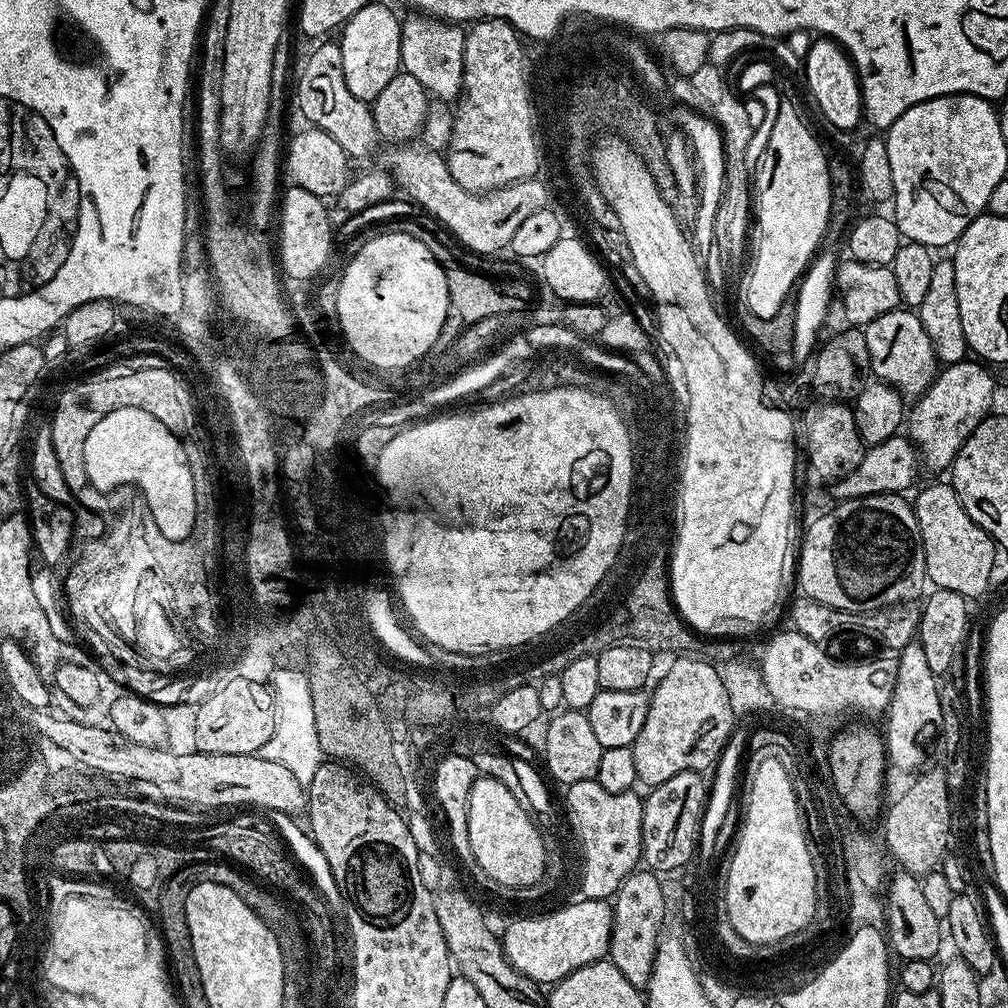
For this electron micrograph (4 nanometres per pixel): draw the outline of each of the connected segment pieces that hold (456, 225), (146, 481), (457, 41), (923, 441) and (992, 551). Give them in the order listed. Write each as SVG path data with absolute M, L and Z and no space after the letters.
M396 146L391 150L388 156L387 171L391 172L395 187L400 188L412 200L417 200L430 215L436 220L441 220L466 247L472 252L481 252L482 255L488 256L491 252L500 252L509 247L514 238L514 233L518 231L518 226L530 214L535 214L537 210L549 207L548 188L540 181L540 178L529 178L527 180L516 180L504 188L496 188L493 192L487 194L477 194L467 192L454 178L448 169L447 159L443 155L428 151L423 146Z
M137 408L110 410L106 418L102 418L102 422L98 422L98 426L94 426L94 430L88 432L84 443L84 461L88 483L97 493L120 487L124 482L134 482L134 486L140 488L150 500L151 508L155 509L156 520L159 521L162 534L184 540L194 529L194 479L190 462L186 458L184 440L166 430L166 426L162 426L162 422L154 418L154 414L146 414L146 410Z
M412 14L400 25L400 63L403 71L414 74L435 99L455 101L464 86L463 27L427 14Z
M965 358L956 364L941 367L936 379L913 403L916 405L913 408L911 405L906 416L906 435L916 445L923 467L925 464L928 468L951 469L952 459L956 457L958 450L966 442L966 438L970 438L972 431L982 423L985 416L993 411L992 395L996 392L996 384L987 370L989 371L983 363L972 358Z
M951 483L926 485L914 499L914 511L922 538L925 577L931 583L933 580L936 588L954 590L954 594L969 598L982 595L996 568L998 545L991 534L968 517Z

